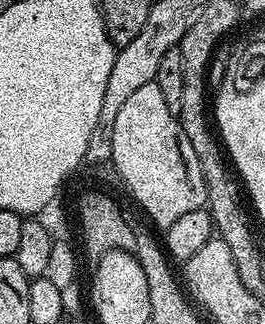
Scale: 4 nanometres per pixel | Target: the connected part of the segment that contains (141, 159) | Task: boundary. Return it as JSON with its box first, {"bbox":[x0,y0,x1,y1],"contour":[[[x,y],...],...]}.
{"bbox":[111,81,206,229],"contour":[[[156,81],[140,86],[120,107],[111,163],[121,174],[124,190],[133,194],[134,201],[158,229],[169,227],[178,217],[191,213],[191,209],[206,206],[205,178],[199,157],[195,157],[187,133],[183,133],[180,118],[167,109]]]}

